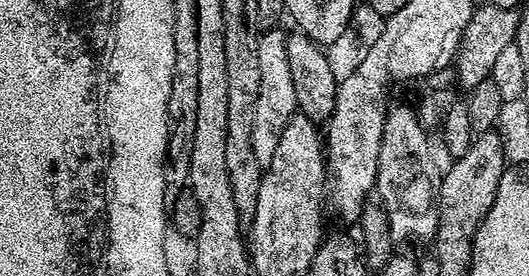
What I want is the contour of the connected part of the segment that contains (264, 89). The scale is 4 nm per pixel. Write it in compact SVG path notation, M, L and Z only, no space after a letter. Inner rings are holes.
M269 27L259 39L259 100L255 103L255 123L257 129L251 134L251 148L255 150L255 159L259 159L262 171L275 159L275 147L279 147L279 135L287 127L287 119L298 112L295 99L295 82L291 80L291 66L287 63L286 30L281 27Z

